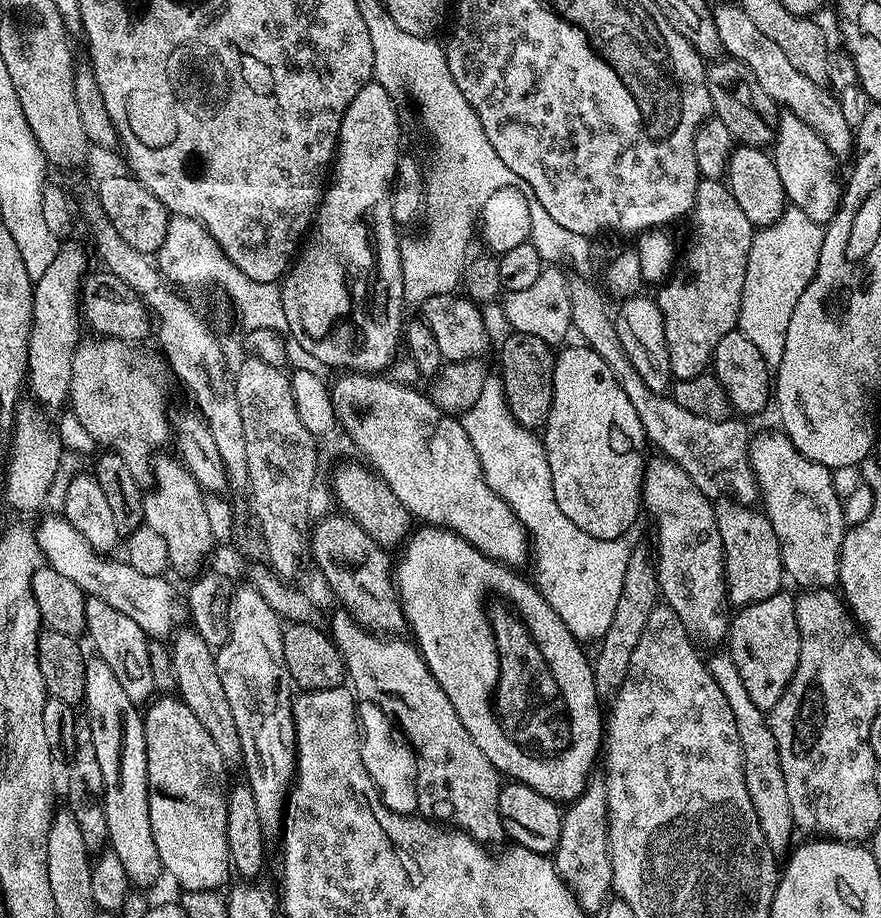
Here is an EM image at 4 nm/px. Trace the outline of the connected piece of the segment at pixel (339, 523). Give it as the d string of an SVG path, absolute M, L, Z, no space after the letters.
M343 514L324 516L310 528L310 560L320 567L324 580L343 611L348 612L361 628L377 634L400 634L405 631L404 611L396 595L393 557Z

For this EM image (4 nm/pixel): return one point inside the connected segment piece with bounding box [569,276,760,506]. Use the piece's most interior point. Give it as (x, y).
(714, 453)

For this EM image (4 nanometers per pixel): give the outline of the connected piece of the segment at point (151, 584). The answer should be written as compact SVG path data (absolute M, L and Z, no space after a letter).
M48 514L44 521L40 525L35 525L34 535L36 538L36 544L41 550L41 553L46 557L46 564L56 570L58 574L62 574L63 577L70 578L71 581L76 582L77 585L87 594L88 596L96 596L102 602L110 602L110 606L114 606L114 610L122 610L122 614L126 614L126 618L134 618L134 622L138 622L138 626L142 626L144 635L149 638L168 638L173 635L185 623L186 620L186 604L182 599L181 593L180 596L176 593L176 588L174 585L168 581L168 578L164 576L151 576L150 574L138 574L138 570L134 570L134 566L130 566L123 559L117 558L117 560L108 560L112 558L105 558L101 553L95 552L94 549L90 546L90 542L86 542L86 538L82 538L82 534L78 530L74 530L74 526L70 526L70 522L61 518L56 514Z

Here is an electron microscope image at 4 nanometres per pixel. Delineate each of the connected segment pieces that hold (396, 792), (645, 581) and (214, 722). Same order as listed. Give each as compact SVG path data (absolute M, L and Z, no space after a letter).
M360 700L357 703L356 714L360 723L362 762L371 780L380 789L381 800L394 813L400 815L415 813L419 807L416 784L417 760L411 744L388 715L374 703Z
M644 548L638 549L637 552L635 549L628 558L626 578L622 582L622 598L618 598L618 606L614 610L614 622L610 622L610 630L606 630L603 640L599 641L600 653L594 656L592 673L597 696L615 697L630 670L630 658L634 654L634 646L638 646L638 638L642 638L642 630L646 630L646 622L657 603L656 565L650 559L649 549L648 552Z
M191 626L181 627L171 637L170 651L176 679L176 692L180 699L186 706L190 706L194 718L202 722L206 734L214 738L214 746L218 746L218 754L222 754L225 765L239 765L244 759L244 751L242 742L238 738L238 726L234 726L234 714L230 711L230 701L226 699L226 690L222 690L222 678L218 678L216 652Z

